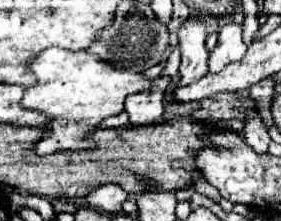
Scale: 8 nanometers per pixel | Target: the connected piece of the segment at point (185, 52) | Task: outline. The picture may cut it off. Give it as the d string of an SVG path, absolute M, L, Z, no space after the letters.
M190 17L180 27L180 85L194 83L208 73L208 49L204 45L208 33L202 17Z

